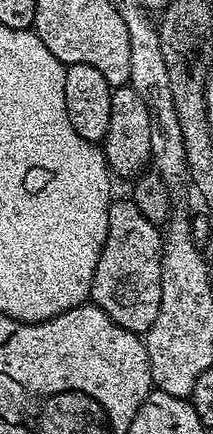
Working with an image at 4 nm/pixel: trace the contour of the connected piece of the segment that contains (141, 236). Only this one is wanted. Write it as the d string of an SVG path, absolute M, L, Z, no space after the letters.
M125 198L112 201L106 242L90 284L89 298L114 324L130 332L146 333L159 314L163 244L160 227L149 222L134 203Z

